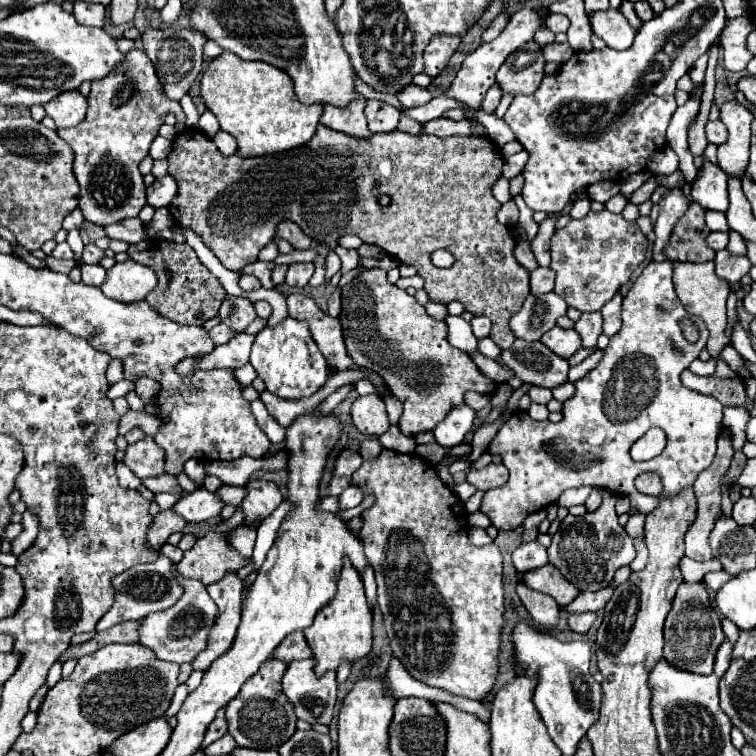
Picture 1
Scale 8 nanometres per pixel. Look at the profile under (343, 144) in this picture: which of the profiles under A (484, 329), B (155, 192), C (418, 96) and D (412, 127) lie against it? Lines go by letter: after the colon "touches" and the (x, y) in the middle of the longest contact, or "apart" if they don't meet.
A: touches (490, 320)
B: touches (177, 187)
C: apart
D: touches (409, 132)

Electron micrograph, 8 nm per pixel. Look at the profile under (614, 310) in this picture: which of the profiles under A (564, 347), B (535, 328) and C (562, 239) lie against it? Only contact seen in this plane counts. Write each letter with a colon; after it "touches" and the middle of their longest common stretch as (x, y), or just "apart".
A: apart
B: apart
C: touches (609, 300)

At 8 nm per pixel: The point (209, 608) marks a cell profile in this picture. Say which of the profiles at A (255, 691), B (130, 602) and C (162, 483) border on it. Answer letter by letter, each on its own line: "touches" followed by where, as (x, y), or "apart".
A: apart
B: touches (169, 606)
C: apart

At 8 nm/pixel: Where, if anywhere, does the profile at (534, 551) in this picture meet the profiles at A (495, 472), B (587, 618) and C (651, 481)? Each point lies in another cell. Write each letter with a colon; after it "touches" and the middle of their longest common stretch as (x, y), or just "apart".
A: apart
B: apart
C: apart

